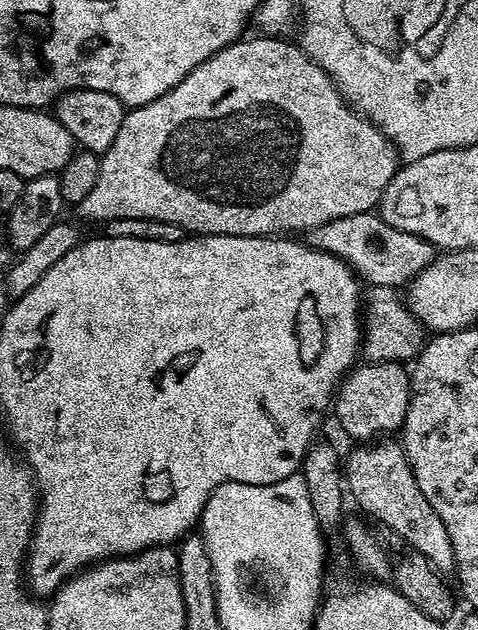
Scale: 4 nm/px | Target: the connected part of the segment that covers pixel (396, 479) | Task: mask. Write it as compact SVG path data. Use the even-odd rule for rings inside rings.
M379 439L374 443L363 443L345 461L345 485L349 497L356 501L371 517L379 517L403 541L408 541L416 553L424 553L440 573L447 575L454 570L455 556L449 531L441 523L441 515L429 507L429 499L417 487L417 479L411 470L402 444L395 439Z

